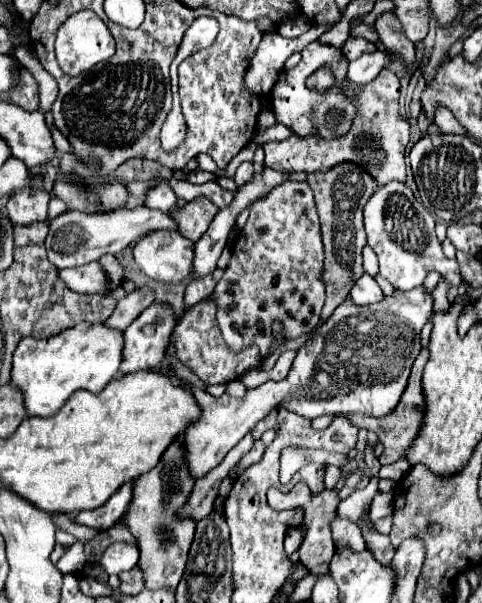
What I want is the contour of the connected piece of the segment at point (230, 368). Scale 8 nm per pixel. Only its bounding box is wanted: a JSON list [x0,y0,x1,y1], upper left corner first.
[175,298,265,384]

